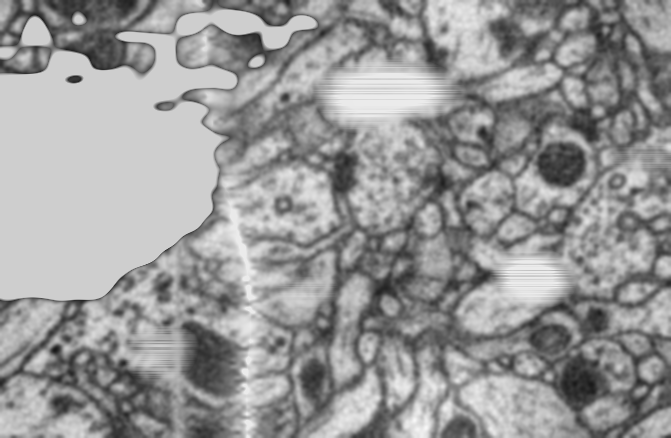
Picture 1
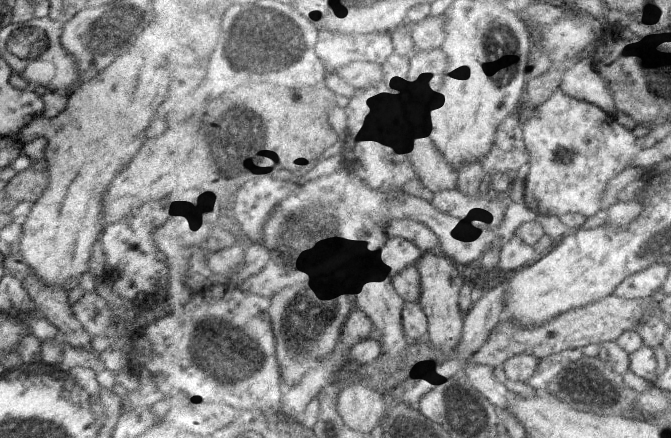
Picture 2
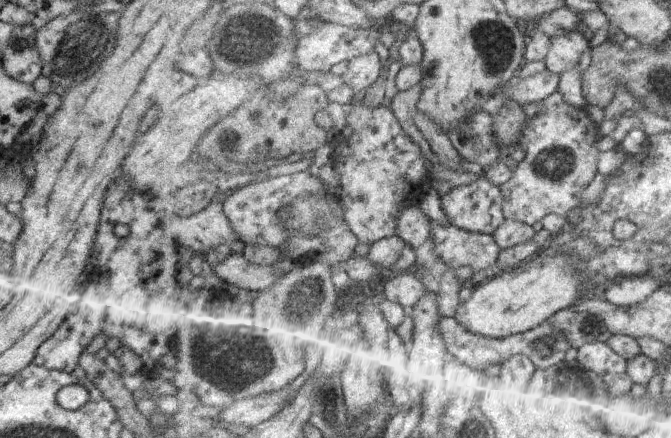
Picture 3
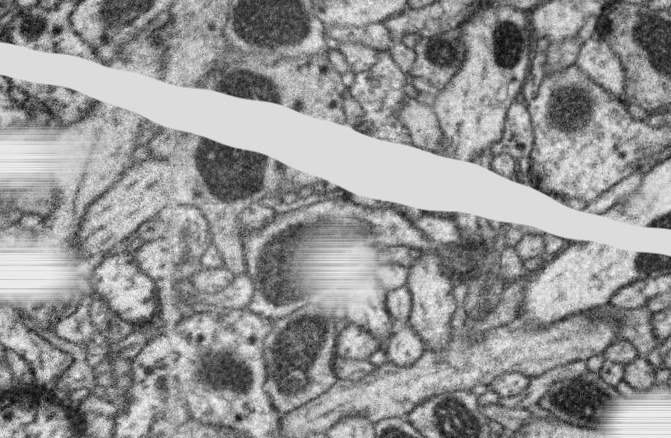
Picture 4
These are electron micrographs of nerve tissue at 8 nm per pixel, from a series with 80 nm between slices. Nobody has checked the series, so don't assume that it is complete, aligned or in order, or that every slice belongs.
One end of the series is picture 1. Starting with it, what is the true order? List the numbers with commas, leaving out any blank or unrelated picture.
1, 3, 2, 4

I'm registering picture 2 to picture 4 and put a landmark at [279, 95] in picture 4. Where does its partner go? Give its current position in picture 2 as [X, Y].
[273, 118]

